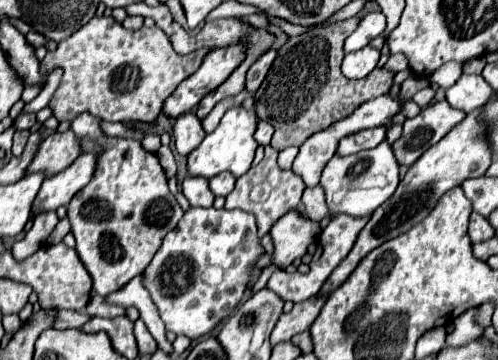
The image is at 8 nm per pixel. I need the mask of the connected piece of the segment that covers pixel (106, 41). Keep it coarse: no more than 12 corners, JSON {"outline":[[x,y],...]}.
{"outline":[[92,18],[42,60],[48,108],[152,126],[210,48]]}

